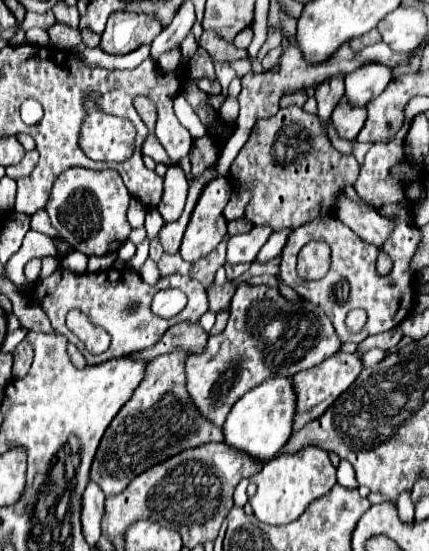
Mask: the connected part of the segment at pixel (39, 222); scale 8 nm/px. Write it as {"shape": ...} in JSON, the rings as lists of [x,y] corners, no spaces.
{"shape":[[[39,209],[33,217],[31,217],[31,227],[35,231],[41,231],[45,235],[59,235],[53,227],[51,227],[51,221],[49,221],[49,215],[45,209]]]}

